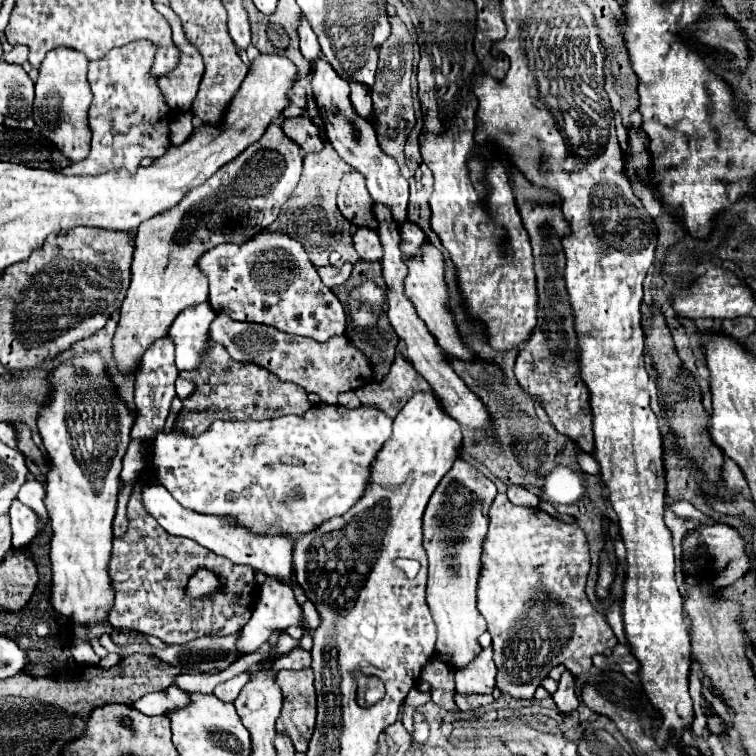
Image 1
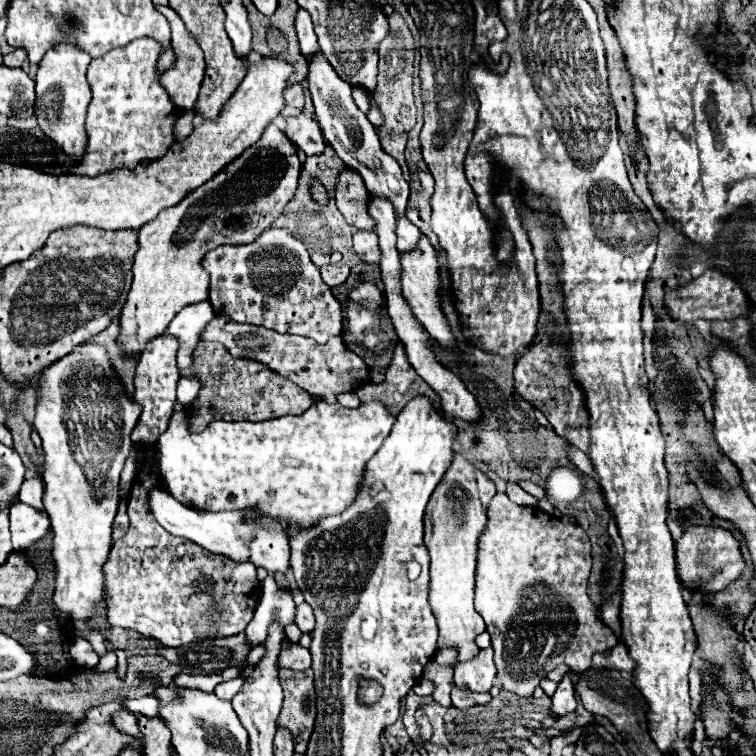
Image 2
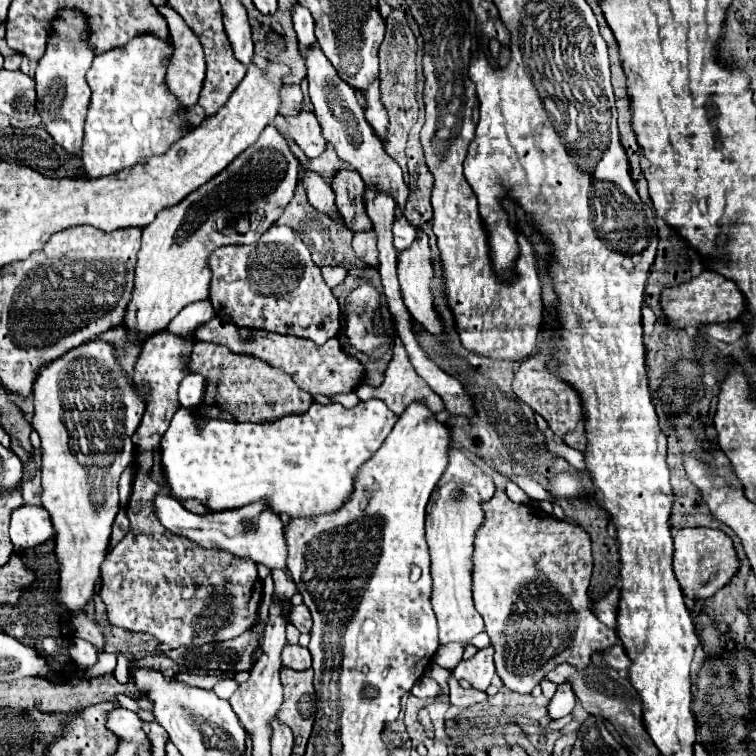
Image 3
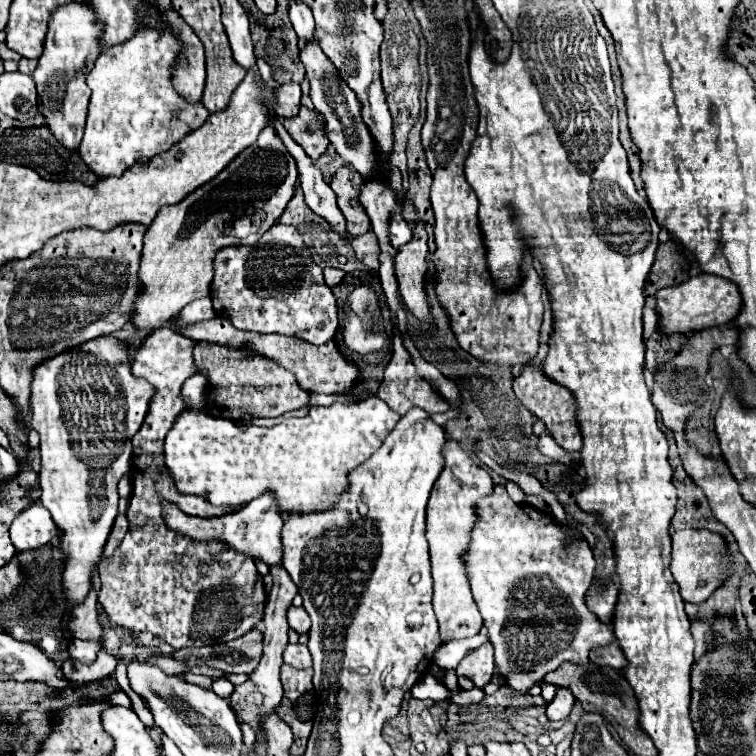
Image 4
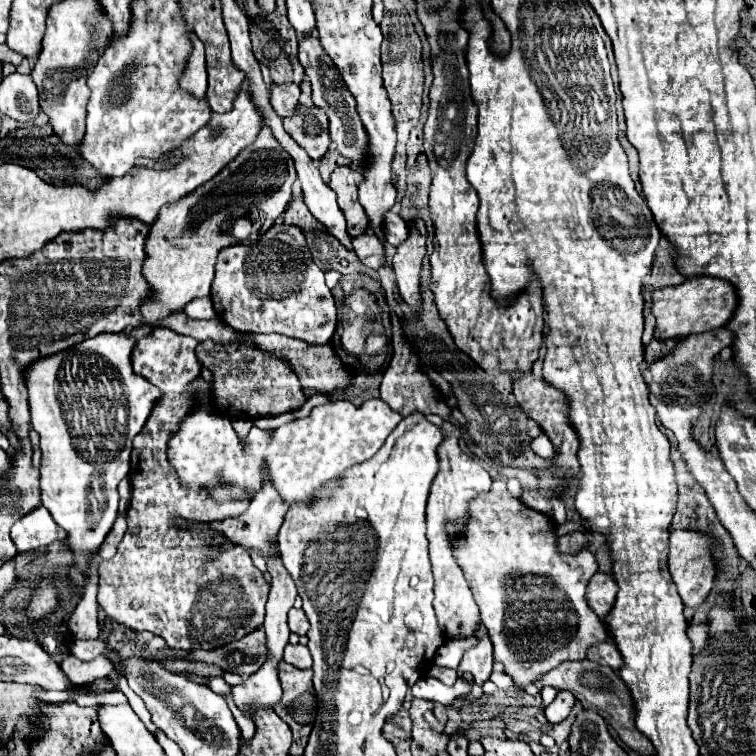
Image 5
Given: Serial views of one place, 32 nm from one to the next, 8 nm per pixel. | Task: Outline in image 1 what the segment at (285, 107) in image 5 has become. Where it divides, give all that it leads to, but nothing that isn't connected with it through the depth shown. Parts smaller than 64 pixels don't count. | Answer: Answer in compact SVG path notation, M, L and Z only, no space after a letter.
M300 82L288 92L288 100L290 100L290 106L286 108L288 116L300 116L306 106L306 90L302 88Z

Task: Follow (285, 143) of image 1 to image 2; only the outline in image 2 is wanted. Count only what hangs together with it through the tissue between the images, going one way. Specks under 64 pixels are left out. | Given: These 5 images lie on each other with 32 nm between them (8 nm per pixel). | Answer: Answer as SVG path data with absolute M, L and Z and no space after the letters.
M270 124L260 140L232 160L224 172L140 228L140 248L132 268L134 282L120 316L118 340L128 352L142 352L152 338L166 332L182 308L208 300L210 276L202 268L208 250L222 244L254 242L292 200L300 170L296 148L284 132Z

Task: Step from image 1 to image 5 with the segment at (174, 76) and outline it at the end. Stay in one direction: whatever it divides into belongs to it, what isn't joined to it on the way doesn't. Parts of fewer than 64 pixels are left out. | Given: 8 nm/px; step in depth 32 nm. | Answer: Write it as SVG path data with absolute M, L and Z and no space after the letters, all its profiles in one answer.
M190 34L190 40L192 40L192 54L188 58L188 68L180 78L180 86L186 92L202 98L206 94L206 88L208 88L206 62L204 62L204 44L194 34Z

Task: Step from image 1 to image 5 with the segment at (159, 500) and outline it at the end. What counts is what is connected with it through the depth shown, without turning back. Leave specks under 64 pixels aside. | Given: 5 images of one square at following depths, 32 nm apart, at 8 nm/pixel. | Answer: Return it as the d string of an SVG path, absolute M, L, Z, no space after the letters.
M266 474L264 476L264 488L260 488L260 492L254 496L254 500L246 512L238 518L228 518L220 524L214 524L212 528L216 532L222 532L228 540L242 544L246 550L258 548L262 552L262 556L268 558L272 544L276 544L276 536L280 530L280 524L284 522L286 512L288 512L288 504L284 504L284 500L280 500L280 494L276 492L276 488L272 488L272 484L268 484L268 474Z

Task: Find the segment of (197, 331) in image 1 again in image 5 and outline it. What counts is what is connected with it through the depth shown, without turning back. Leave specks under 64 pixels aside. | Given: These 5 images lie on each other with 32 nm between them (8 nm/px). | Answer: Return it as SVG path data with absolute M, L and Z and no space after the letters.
M200 298L200 300L192 300L184 306L186 314L190 318L216 318L216 312L212 310L212 300L210 298Z

